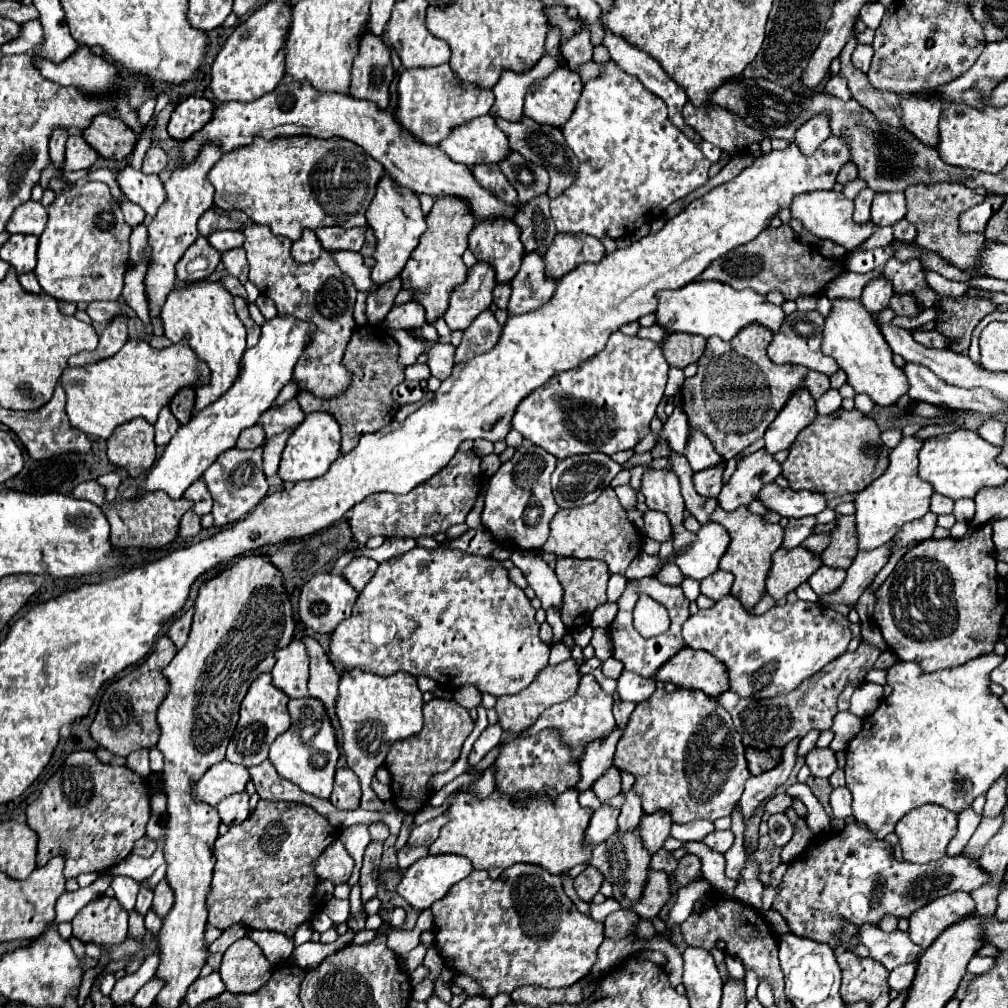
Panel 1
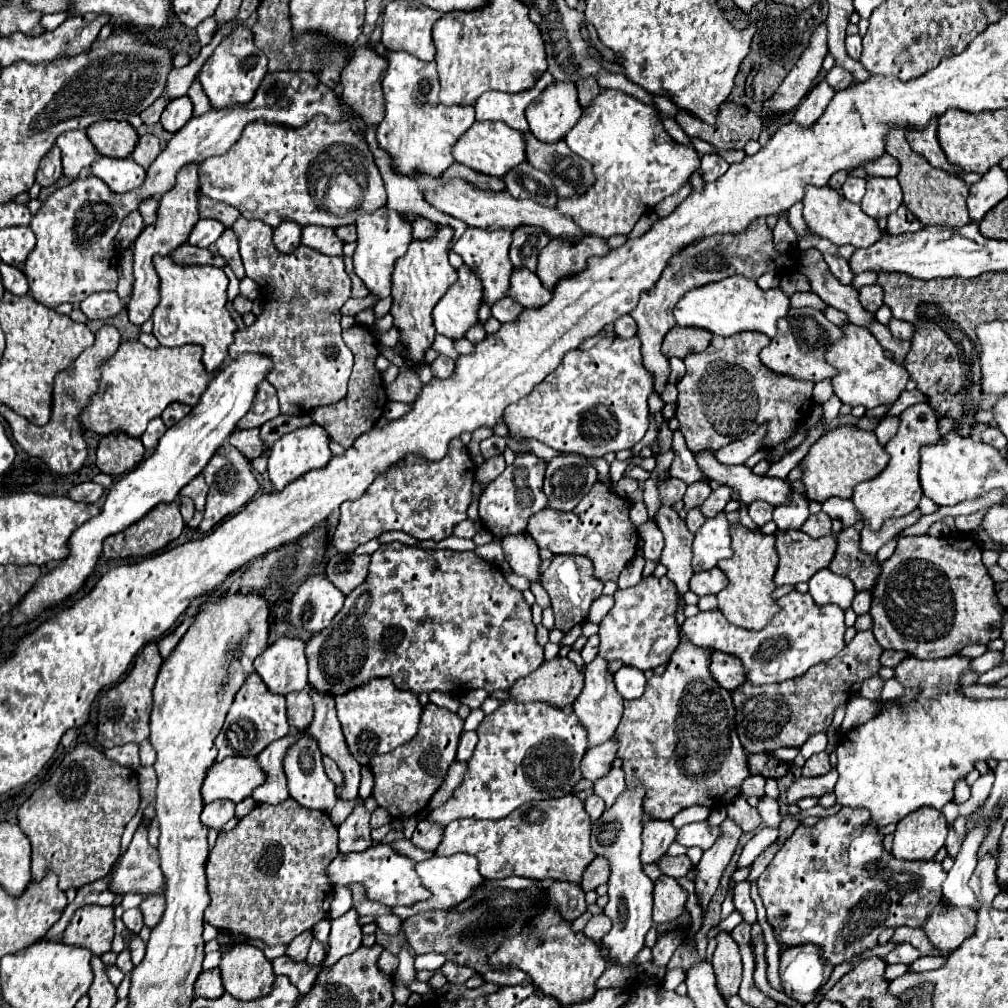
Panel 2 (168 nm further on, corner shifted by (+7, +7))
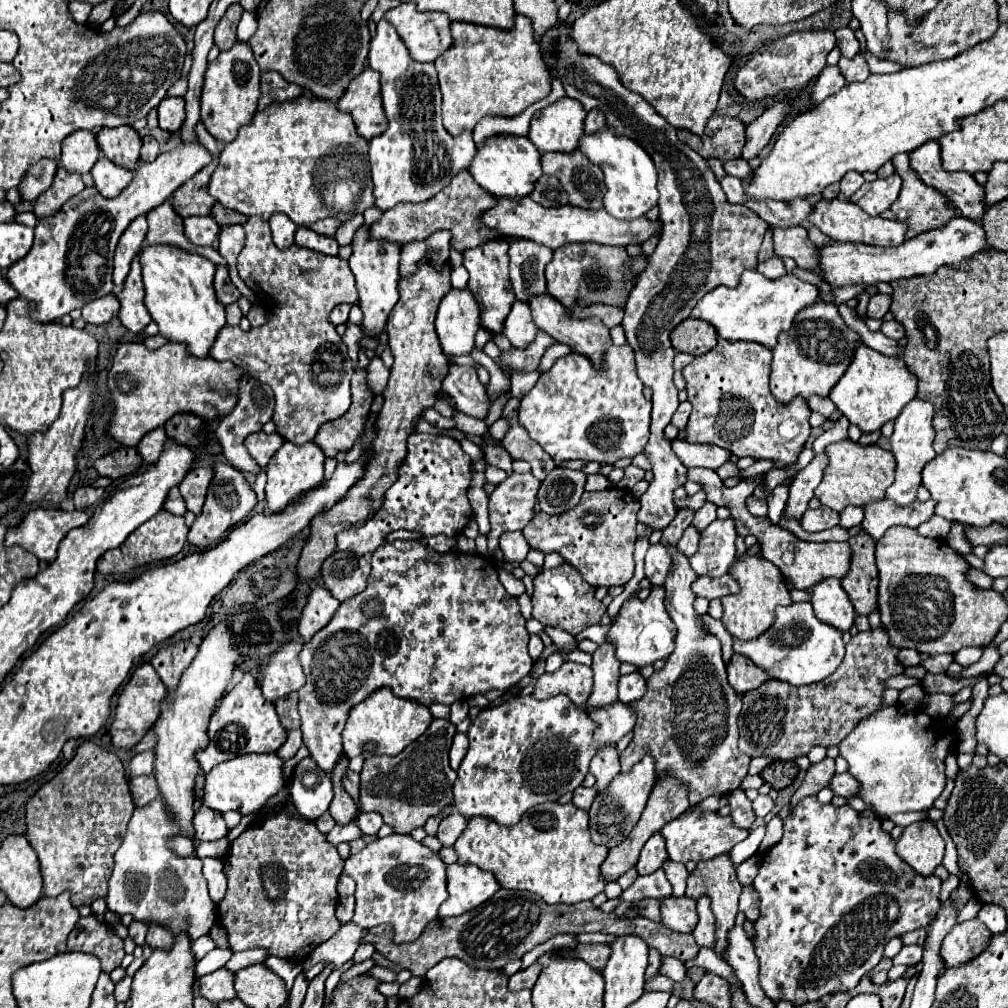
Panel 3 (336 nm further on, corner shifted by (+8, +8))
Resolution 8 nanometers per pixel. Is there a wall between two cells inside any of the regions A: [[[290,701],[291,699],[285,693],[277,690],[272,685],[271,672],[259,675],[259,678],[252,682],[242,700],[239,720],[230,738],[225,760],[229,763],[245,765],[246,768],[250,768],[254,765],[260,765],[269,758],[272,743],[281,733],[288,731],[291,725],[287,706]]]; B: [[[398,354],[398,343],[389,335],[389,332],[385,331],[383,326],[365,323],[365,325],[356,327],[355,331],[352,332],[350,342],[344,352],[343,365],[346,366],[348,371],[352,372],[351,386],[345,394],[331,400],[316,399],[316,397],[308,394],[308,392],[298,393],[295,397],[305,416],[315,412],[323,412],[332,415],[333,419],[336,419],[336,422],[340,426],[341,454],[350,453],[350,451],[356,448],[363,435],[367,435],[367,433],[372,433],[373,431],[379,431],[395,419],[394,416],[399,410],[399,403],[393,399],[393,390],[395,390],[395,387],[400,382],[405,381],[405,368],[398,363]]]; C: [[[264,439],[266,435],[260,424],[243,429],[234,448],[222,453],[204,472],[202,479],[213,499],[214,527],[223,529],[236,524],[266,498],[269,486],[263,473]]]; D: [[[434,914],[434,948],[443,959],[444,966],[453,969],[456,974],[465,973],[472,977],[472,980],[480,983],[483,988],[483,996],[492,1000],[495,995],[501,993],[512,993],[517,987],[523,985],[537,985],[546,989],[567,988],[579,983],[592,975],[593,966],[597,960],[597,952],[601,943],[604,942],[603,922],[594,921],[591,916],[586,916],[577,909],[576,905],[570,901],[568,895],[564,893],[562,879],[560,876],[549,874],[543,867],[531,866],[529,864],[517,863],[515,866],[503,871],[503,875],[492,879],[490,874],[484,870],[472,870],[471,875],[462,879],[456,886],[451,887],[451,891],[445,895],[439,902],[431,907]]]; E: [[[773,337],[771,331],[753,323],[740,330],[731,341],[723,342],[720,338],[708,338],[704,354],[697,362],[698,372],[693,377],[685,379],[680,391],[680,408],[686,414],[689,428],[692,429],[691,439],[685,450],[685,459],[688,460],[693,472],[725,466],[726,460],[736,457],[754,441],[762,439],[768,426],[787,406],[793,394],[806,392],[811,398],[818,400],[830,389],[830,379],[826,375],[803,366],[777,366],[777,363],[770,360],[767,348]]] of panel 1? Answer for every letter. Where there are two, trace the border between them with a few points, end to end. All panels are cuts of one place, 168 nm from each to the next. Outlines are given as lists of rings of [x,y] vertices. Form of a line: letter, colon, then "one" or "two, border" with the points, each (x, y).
A: one
B: one
C: two, border (234, 446), (243, 449), (262, 448)
D: one
E: two, border (692, 429), (700, 430), (725, 461)

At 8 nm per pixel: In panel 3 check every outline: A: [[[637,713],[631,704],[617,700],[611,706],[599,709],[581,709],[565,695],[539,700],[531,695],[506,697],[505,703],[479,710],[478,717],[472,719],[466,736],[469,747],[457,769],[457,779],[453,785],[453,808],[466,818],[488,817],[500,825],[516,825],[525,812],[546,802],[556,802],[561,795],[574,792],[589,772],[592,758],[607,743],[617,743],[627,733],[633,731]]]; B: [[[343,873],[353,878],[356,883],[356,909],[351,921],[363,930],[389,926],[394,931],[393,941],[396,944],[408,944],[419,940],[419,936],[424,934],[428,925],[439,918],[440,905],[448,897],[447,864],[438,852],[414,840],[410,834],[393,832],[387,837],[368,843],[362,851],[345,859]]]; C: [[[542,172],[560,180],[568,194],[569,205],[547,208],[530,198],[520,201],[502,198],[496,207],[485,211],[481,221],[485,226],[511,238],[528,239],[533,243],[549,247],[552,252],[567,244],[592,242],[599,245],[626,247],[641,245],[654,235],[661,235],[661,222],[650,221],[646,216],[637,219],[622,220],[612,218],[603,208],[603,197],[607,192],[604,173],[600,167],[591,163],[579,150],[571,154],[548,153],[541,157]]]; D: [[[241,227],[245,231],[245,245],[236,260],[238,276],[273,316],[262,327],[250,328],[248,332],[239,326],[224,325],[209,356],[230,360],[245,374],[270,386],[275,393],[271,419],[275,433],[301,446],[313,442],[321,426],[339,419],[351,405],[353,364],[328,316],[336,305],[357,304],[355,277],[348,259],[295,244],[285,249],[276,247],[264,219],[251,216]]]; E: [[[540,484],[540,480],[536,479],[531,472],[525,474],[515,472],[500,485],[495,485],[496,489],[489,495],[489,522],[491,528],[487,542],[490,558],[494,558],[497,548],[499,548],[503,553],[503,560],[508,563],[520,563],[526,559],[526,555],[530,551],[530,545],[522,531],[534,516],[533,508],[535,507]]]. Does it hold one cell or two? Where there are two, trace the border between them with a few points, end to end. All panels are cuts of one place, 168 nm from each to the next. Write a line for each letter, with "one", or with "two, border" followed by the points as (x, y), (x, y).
A: two, border (588, 712), (587, 715), (596, 724), (594, 742), (599, 747)
B: one
C: two, border (569, 205), (592, 209), (603, 208)
D: one
E: two, border (521, 531), (508, 530), (504, 532), (499, 537), (499, 547)

